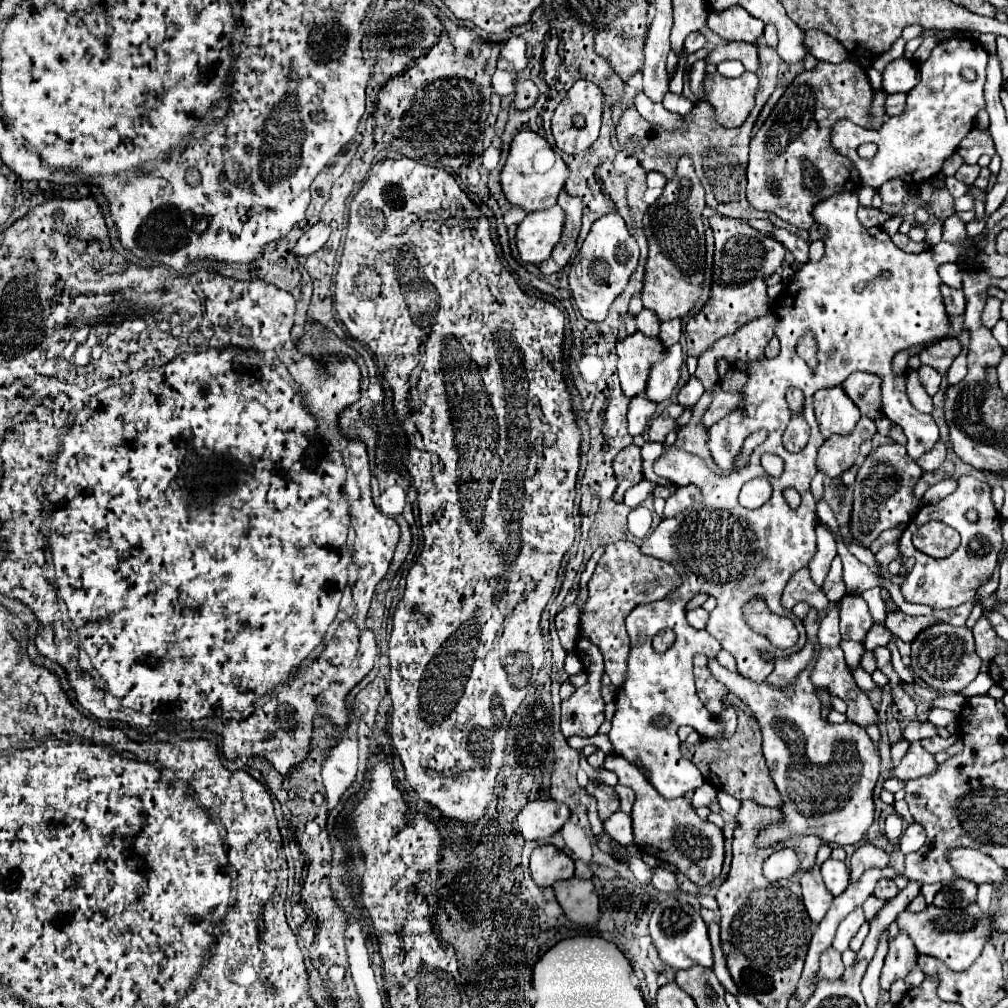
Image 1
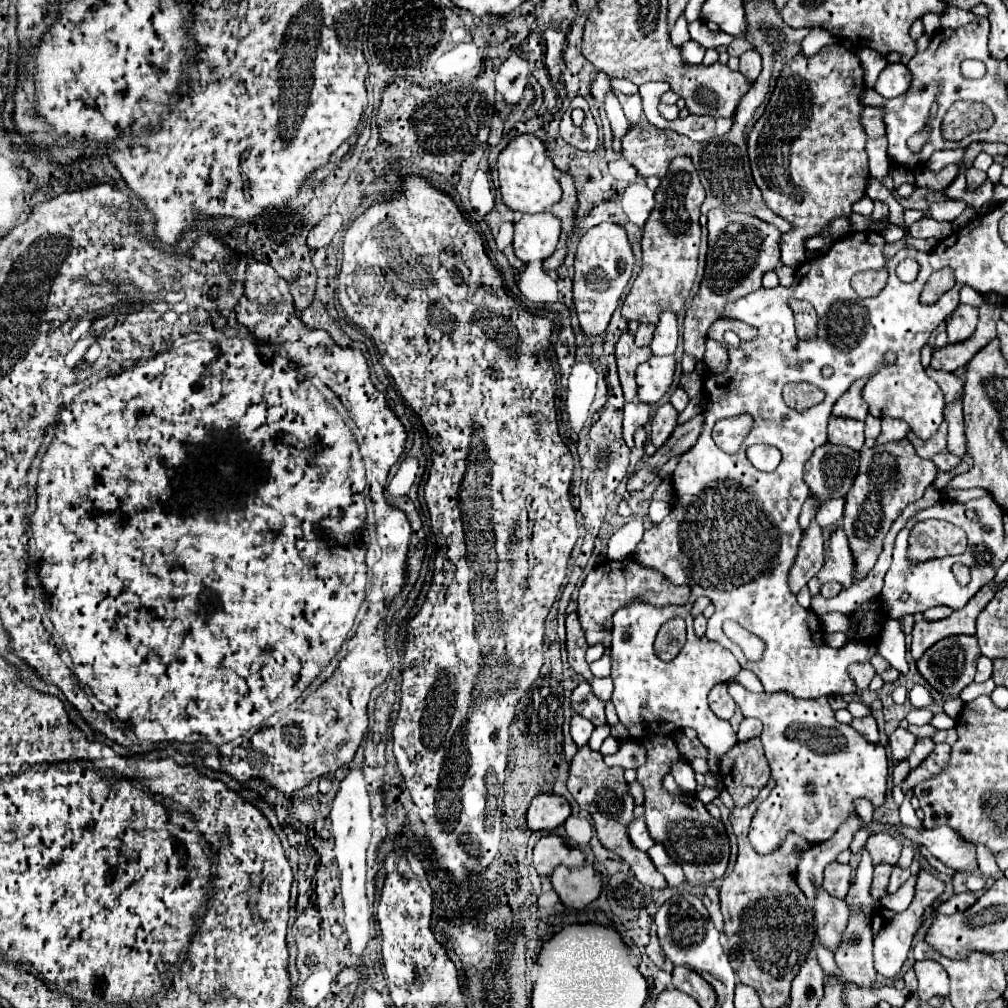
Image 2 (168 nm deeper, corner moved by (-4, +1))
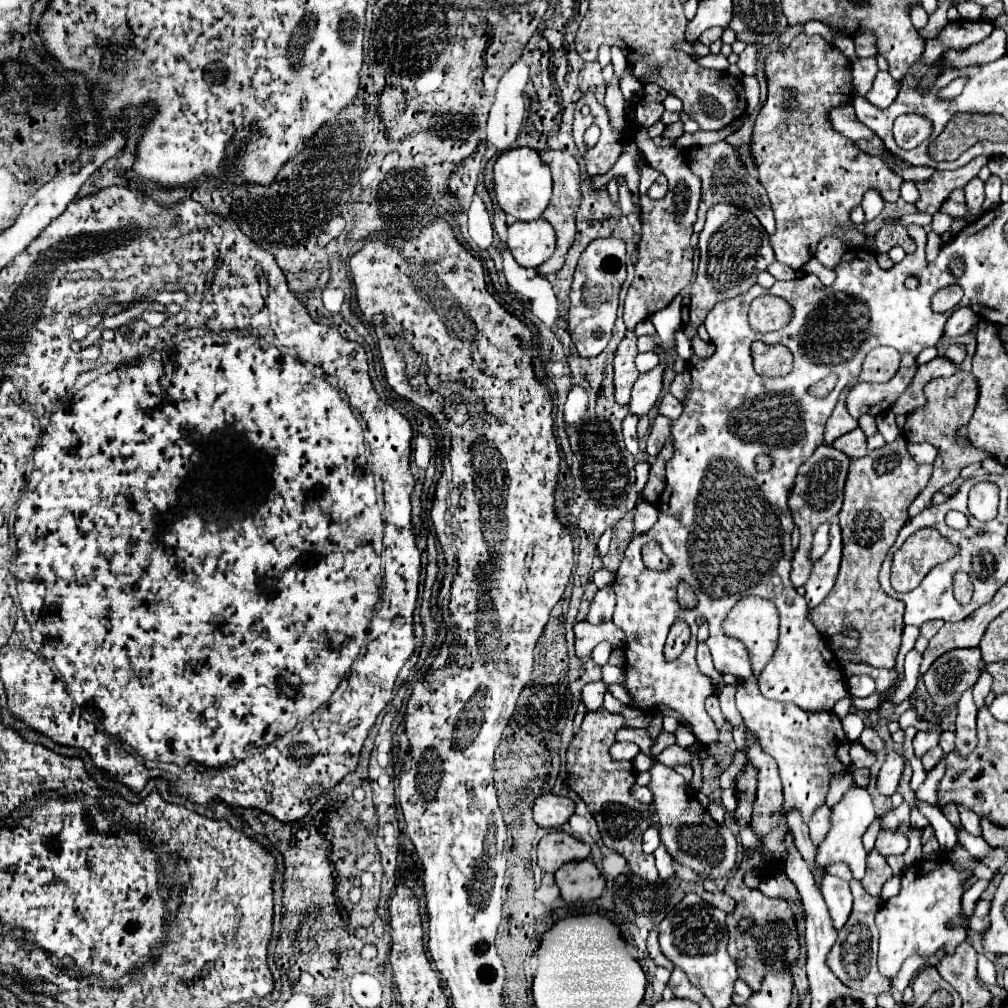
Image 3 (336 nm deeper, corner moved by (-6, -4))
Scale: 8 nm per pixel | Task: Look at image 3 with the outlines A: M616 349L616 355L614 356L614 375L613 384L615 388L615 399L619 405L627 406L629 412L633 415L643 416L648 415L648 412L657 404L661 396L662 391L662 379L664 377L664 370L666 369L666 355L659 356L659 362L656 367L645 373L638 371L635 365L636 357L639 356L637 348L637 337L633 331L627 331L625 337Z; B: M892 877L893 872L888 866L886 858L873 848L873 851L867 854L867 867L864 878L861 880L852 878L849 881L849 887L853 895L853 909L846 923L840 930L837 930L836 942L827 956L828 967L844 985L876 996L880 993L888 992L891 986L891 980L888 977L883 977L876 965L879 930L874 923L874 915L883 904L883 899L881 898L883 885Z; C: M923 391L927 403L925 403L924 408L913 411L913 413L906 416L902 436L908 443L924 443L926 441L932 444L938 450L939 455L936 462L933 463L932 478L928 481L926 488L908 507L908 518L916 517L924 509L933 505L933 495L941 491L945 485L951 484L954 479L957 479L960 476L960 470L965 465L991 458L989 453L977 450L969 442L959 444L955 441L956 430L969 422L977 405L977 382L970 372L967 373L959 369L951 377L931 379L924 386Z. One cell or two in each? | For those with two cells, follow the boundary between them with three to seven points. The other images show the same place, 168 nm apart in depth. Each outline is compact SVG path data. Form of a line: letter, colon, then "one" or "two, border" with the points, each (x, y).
A: two, border (640, 374), (631, 386), (628, 406)
B: two, border (861, 880), (863, 888), (869, 894), (880, 896)
C: one

